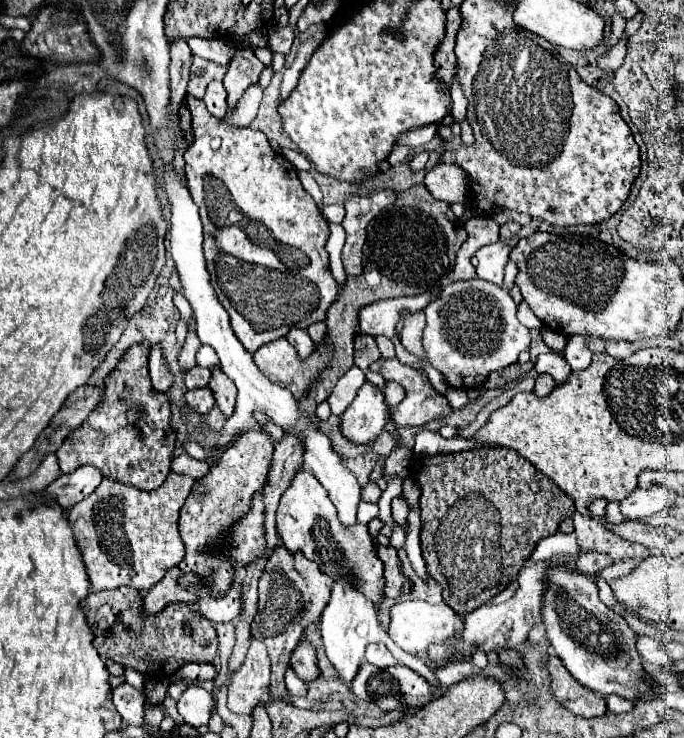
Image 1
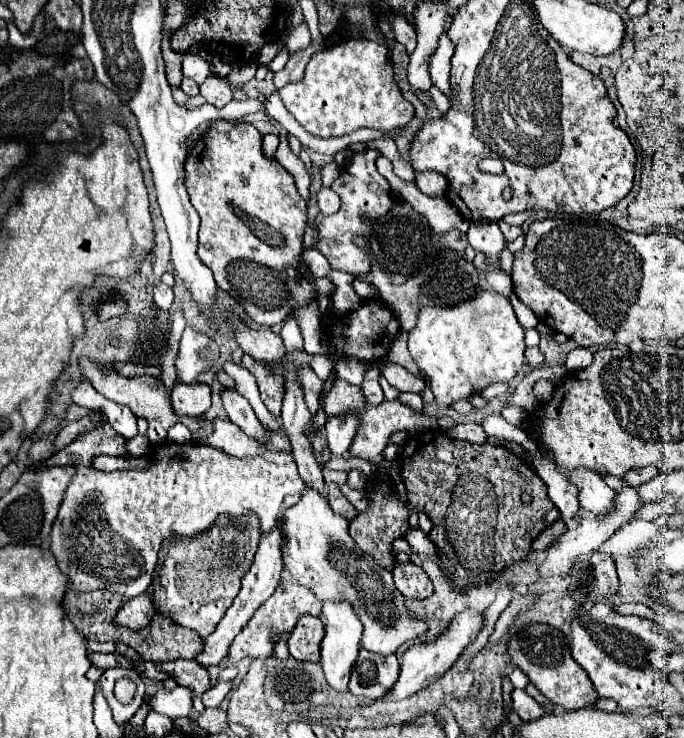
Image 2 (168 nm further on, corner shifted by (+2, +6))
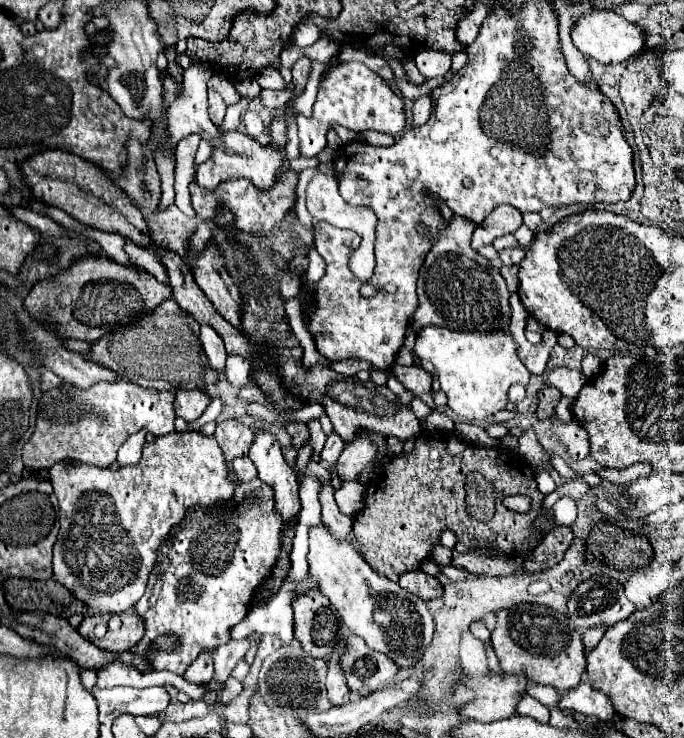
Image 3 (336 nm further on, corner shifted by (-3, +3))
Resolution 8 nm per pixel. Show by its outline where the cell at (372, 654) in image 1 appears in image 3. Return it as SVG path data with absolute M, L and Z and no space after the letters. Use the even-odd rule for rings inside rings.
M321 524L311 528L311 532L309 532L309 556L307 558L309 558L309 574L319 580L319 590L331 600L331 606L339 612L339 618L353 634L361 636L369 648L393 658L399 668L413 668L421 660L425 648L431 644L433 628L435 628L433 618L421 598L403 590L399 584L391 582L389 578L377 574L361 558L361 554L355 550L355 546L351 542L337 542L327 532L327 528Z

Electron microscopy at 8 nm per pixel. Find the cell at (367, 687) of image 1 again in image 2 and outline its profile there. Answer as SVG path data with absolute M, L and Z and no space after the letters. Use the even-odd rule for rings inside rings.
M360 649L356 665L352 667L348 689L356 697L378 701L386 697L388 689L392 689L398 675L400 675L400 661L396 655L382 657L366 649Z

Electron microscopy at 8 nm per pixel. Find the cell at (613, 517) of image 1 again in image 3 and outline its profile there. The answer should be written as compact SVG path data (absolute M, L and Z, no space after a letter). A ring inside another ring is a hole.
M583 478L581 480L565 480L565 484L557 492L561 494L561 498L569 496L569 498L573 498L577 502L577 500L583 500L583 498L589 496L591 486L587 486L587 482Z

